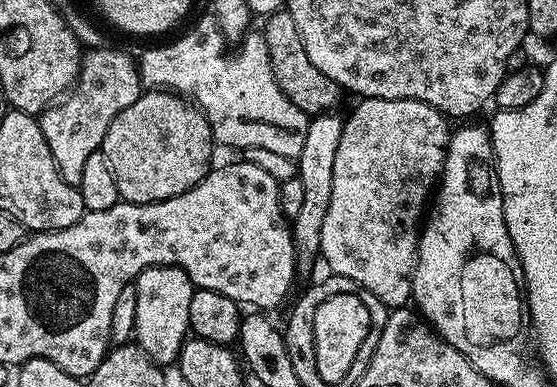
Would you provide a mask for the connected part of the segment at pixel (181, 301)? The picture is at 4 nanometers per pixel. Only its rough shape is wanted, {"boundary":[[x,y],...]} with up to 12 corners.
{"boundary":[[174,264],[137,280],[134,340],[173,365],[190,332],[194,283]]}

